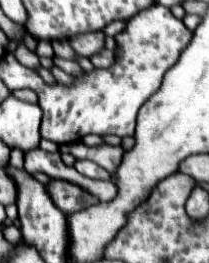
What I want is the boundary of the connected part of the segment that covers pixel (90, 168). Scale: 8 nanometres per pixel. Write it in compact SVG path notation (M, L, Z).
M75 160L73 168L75 168L79 174L87 176L87 178L95 178L95 180L109 180L109 172L107 172L105 168L101 168L99 164L91 162L91 160Z

